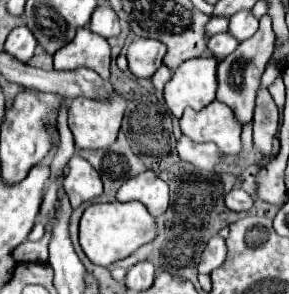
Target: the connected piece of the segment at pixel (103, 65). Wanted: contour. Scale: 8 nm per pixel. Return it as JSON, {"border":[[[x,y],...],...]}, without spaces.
{"border":[[[87,27],[79,29],[75,39],[67,43],[53,57],[55,71],[73,71],[79,67],[91,69],[101,75],[101,79],[109,79],[109,63],[111,63],[111,47],[107,39],[91,33]]]}

